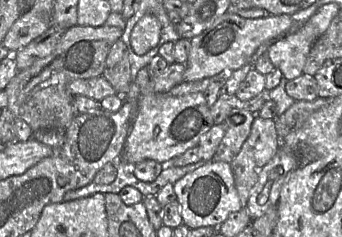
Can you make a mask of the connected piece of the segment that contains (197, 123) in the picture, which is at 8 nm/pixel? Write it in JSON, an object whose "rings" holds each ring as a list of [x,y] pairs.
{"rings":[[[147,67],[139,70],[136,84],[140,89],[138,112],[125,140],[121,156],[124,161],[137,164],[150,159],[165,163],[197,146],[200,138],[212,127],[210,107],[202,92],[181,96],[154,92]]]}

